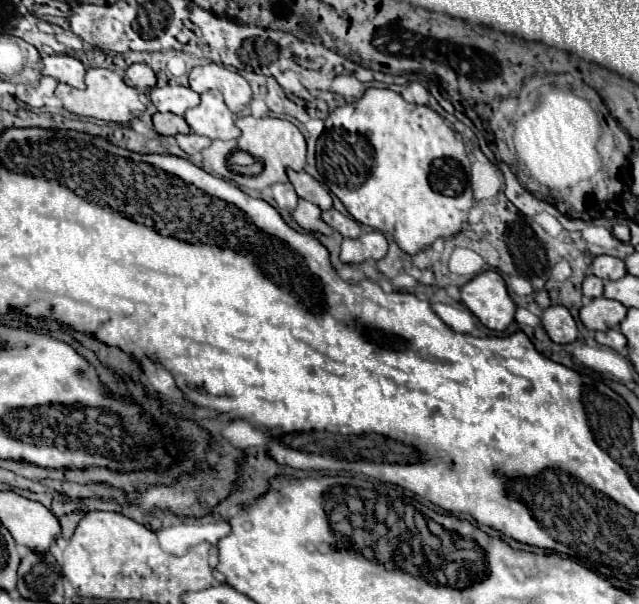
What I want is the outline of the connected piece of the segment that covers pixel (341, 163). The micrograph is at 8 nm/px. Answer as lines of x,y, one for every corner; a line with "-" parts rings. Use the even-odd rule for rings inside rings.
369,87
363,93
361,99
331,111
331,115
325,119
325,131
317,139
317,171
323,177
325,187
329,187
329,191
335,193
341,199
341,203
347,207
347,211
353,215
355,221
359,221
363,225
369,225
369,227
385,233
385,235
391,235
395,239
395,243
409,255
415,255
415,253
427,249
439,237
457,235
461,231
463,223
467,221
469,209
473,207
473,191
471,191
471,181
469,181
471,179
471,163
469,163
469,157
467,157
463,141
457,137
457,133
433,109
429,109
425,105
411,105
399,93
395,93
391,89

